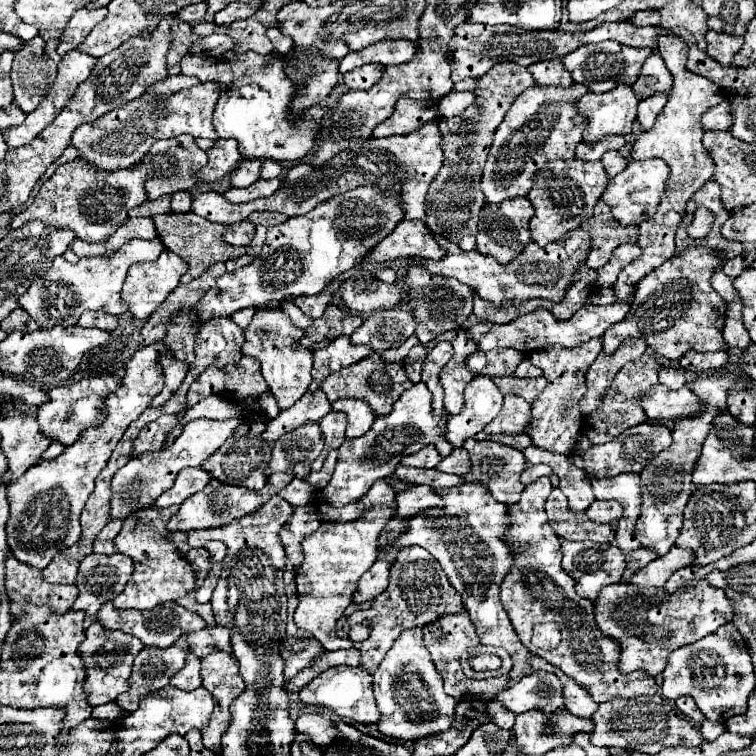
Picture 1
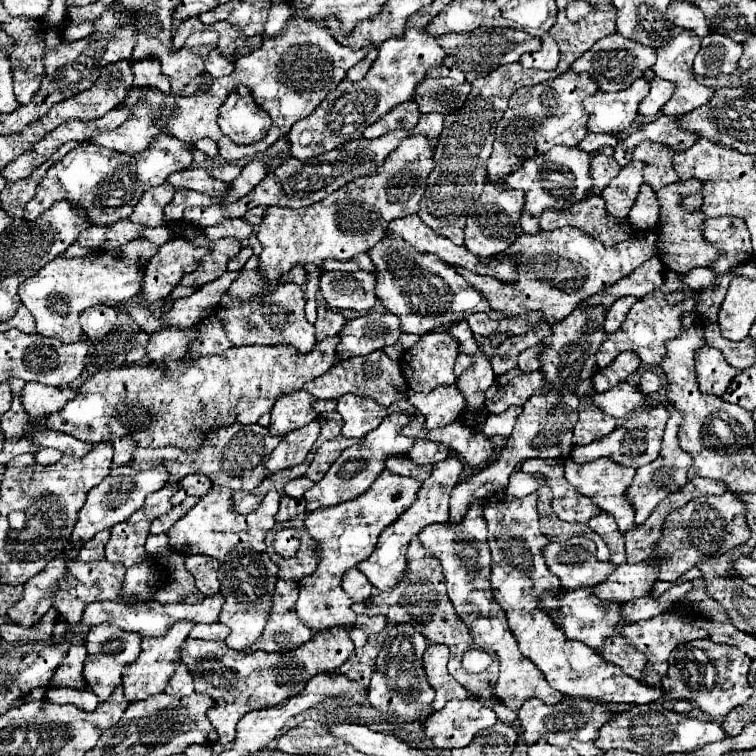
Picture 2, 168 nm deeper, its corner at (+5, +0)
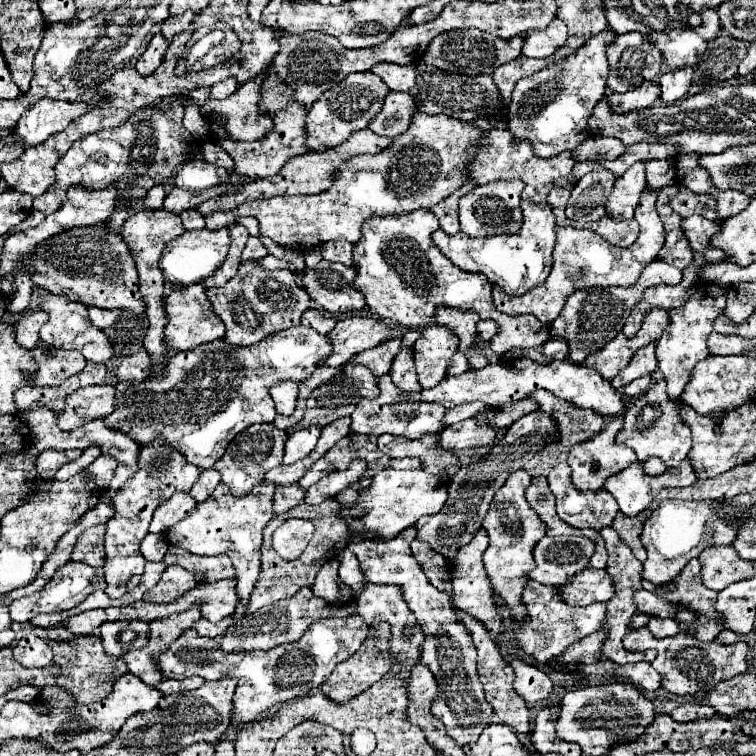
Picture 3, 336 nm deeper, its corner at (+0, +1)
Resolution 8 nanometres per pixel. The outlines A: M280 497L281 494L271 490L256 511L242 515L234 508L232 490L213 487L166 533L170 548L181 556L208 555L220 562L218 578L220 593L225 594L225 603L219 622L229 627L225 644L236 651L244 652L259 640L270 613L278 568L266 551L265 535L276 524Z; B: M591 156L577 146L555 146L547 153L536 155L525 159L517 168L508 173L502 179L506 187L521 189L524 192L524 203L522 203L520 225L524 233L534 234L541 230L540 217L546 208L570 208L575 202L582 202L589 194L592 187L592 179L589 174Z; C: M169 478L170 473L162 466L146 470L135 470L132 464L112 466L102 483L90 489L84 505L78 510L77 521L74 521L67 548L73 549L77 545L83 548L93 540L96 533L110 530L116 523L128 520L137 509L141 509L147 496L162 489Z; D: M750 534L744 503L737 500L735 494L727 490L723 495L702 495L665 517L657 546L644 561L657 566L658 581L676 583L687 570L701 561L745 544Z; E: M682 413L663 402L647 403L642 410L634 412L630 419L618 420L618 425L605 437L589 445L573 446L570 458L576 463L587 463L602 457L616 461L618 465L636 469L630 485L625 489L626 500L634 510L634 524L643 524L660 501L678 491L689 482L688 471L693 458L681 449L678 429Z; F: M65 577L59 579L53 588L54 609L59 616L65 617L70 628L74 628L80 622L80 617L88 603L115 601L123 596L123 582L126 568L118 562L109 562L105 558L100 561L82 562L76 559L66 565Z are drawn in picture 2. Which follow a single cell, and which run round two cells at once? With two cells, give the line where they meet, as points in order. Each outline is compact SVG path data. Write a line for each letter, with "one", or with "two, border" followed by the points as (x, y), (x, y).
A: one
B: one
C: one
D: one
E: two, border (669, 407), (669, 415), (663, 429), (658, 455), (654, 460), (640, 466), (636, 470)
F: one

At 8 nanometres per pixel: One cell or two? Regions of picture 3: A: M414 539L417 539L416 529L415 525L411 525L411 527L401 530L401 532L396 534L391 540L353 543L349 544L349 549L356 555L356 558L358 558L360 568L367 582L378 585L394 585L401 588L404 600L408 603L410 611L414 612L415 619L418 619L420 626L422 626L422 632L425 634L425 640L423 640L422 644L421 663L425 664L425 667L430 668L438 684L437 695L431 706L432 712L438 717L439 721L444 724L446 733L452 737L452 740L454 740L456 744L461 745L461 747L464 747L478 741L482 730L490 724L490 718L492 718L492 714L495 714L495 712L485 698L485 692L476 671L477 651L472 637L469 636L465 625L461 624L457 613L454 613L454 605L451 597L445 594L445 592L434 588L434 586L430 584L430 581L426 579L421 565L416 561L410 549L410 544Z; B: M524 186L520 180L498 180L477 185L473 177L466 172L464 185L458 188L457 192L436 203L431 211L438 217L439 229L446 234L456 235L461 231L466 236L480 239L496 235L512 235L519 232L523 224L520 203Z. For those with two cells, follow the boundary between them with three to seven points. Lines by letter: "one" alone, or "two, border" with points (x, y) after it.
A: one
B: two, border (477, 185), (466, 192), (458, 201), (459, 230)

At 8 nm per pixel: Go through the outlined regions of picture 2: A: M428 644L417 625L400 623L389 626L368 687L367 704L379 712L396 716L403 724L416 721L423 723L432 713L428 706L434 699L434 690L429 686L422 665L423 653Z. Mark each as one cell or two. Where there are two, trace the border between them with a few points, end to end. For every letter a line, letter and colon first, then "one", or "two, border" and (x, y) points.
A: one

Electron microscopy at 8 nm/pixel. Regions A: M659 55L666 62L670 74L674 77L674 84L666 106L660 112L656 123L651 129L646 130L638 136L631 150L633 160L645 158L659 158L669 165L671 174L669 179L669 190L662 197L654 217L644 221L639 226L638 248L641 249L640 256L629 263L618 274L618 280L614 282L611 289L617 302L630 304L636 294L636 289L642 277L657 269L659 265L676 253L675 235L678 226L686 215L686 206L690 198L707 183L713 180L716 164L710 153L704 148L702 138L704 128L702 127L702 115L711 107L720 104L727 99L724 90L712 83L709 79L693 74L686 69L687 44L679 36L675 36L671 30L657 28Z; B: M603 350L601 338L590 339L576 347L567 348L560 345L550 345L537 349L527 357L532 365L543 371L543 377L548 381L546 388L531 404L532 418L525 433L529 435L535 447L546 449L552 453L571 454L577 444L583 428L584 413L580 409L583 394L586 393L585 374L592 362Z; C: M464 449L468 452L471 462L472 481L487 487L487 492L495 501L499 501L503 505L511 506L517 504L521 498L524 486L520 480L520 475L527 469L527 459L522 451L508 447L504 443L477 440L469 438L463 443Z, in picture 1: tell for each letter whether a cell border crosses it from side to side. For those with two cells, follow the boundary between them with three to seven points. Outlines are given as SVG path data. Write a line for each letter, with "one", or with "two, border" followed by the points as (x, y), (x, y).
A: one
B: one
C: one

